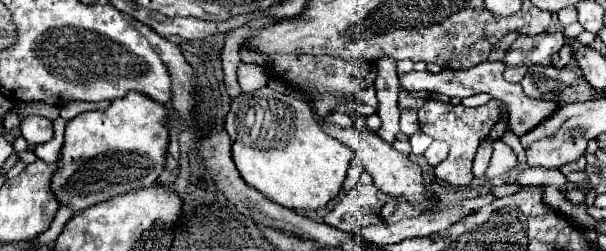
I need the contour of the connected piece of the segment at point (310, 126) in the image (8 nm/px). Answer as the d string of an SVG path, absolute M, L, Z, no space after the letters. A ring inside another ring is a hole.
M261 87L253 93L239 93L231 101L229 109L231 113L225 117L225 131L231 137L233 163L249 187L265 193L269 201L287 209L321 209L339 193L347 177L353 151L323 131L307 101Z

